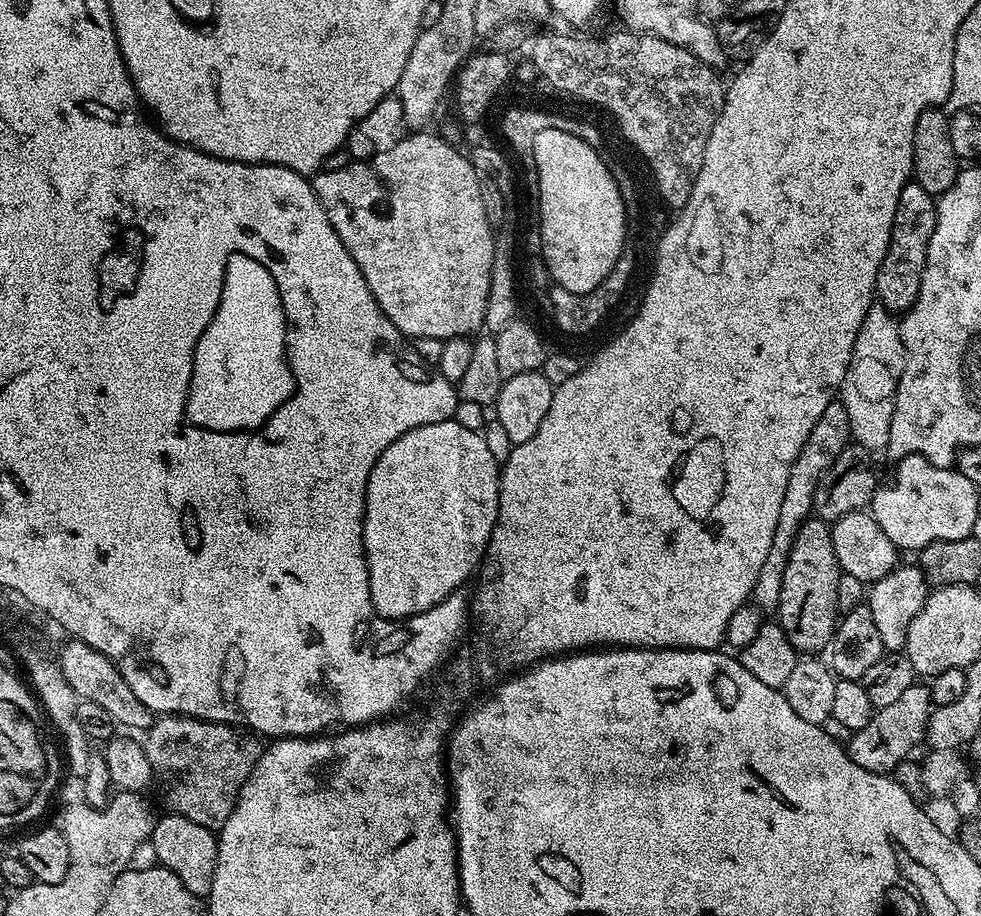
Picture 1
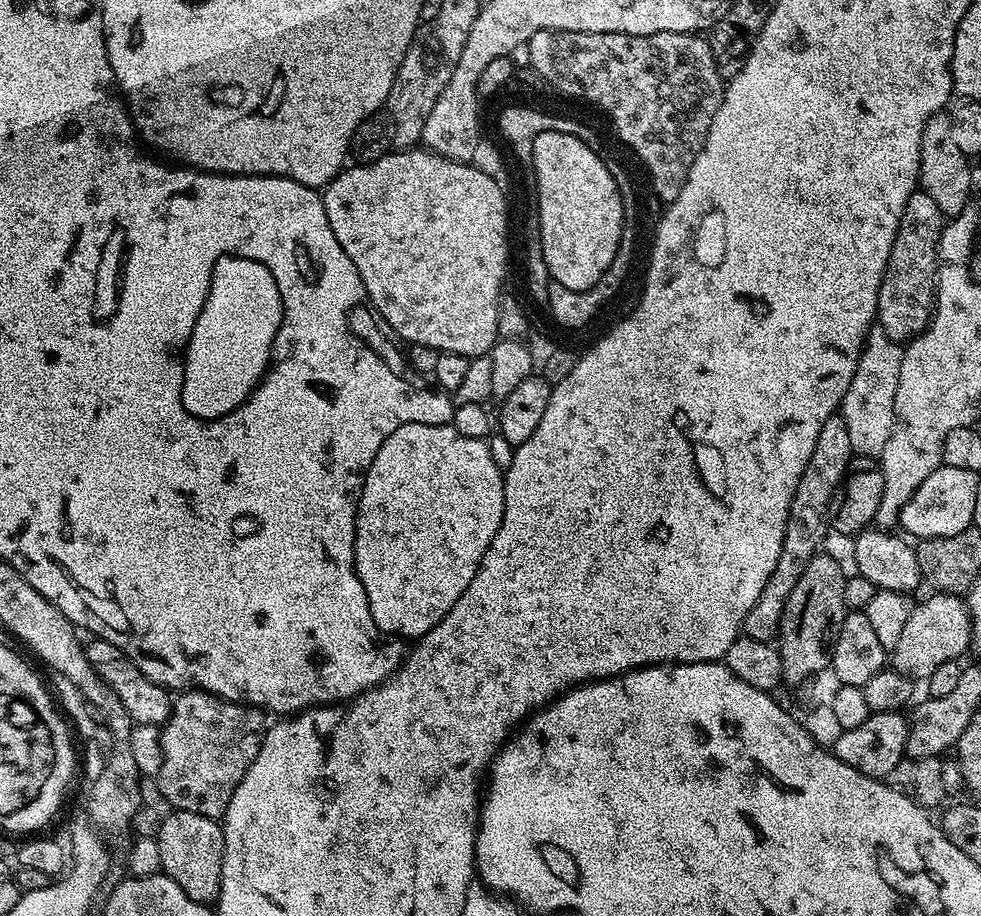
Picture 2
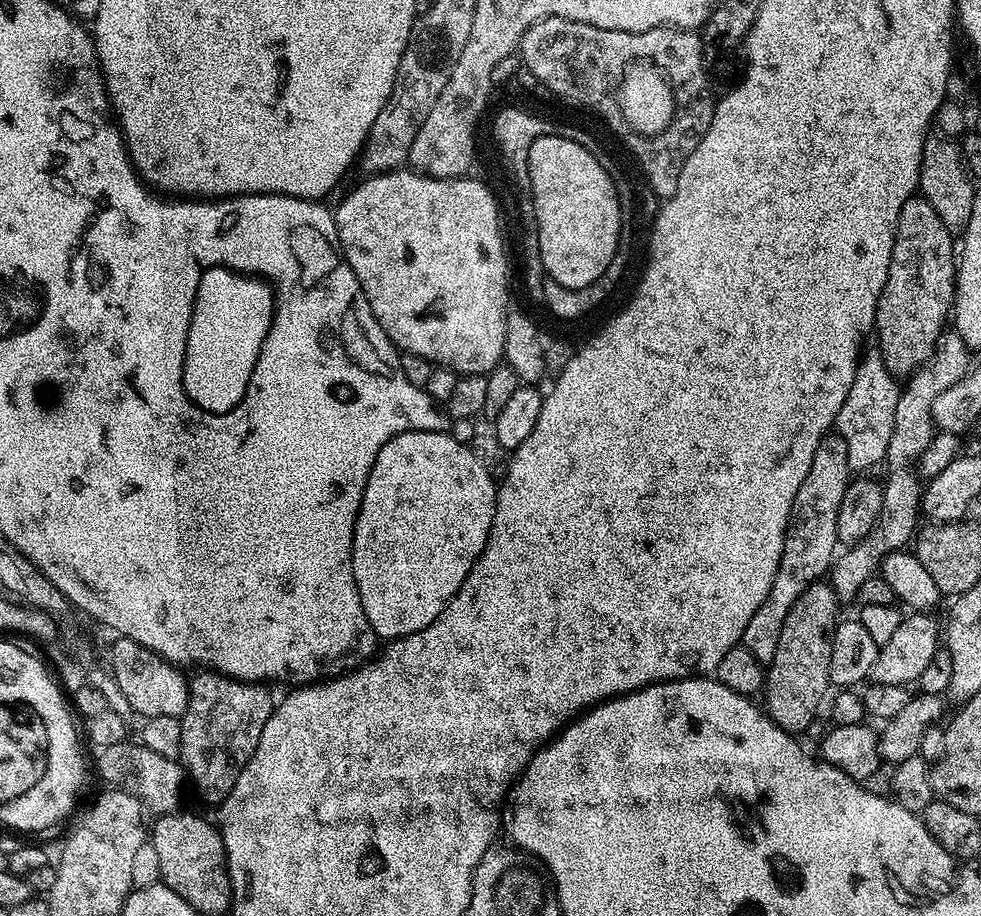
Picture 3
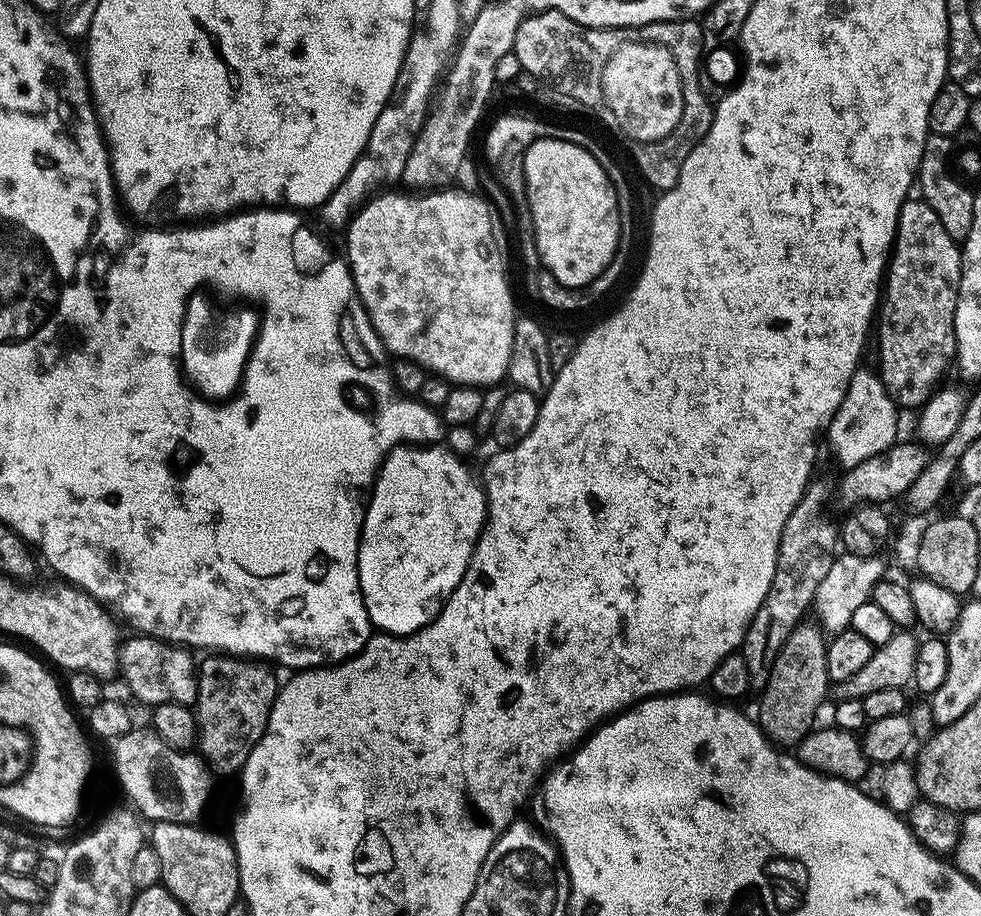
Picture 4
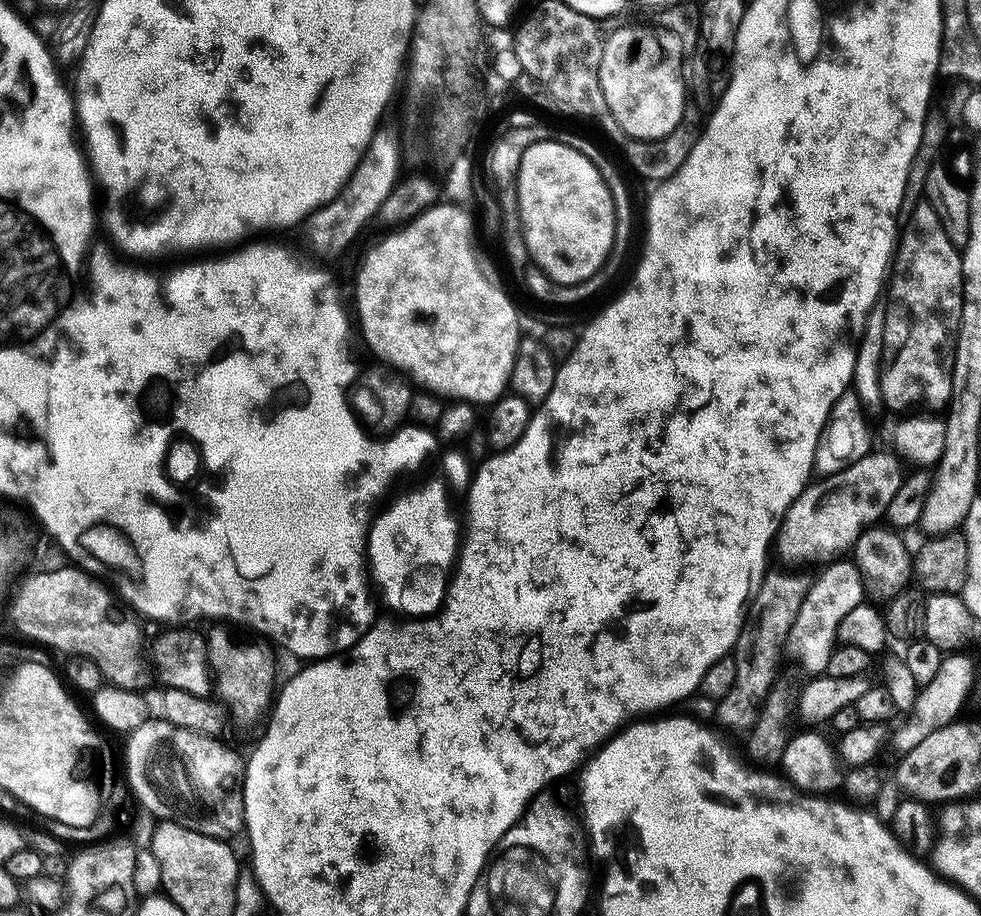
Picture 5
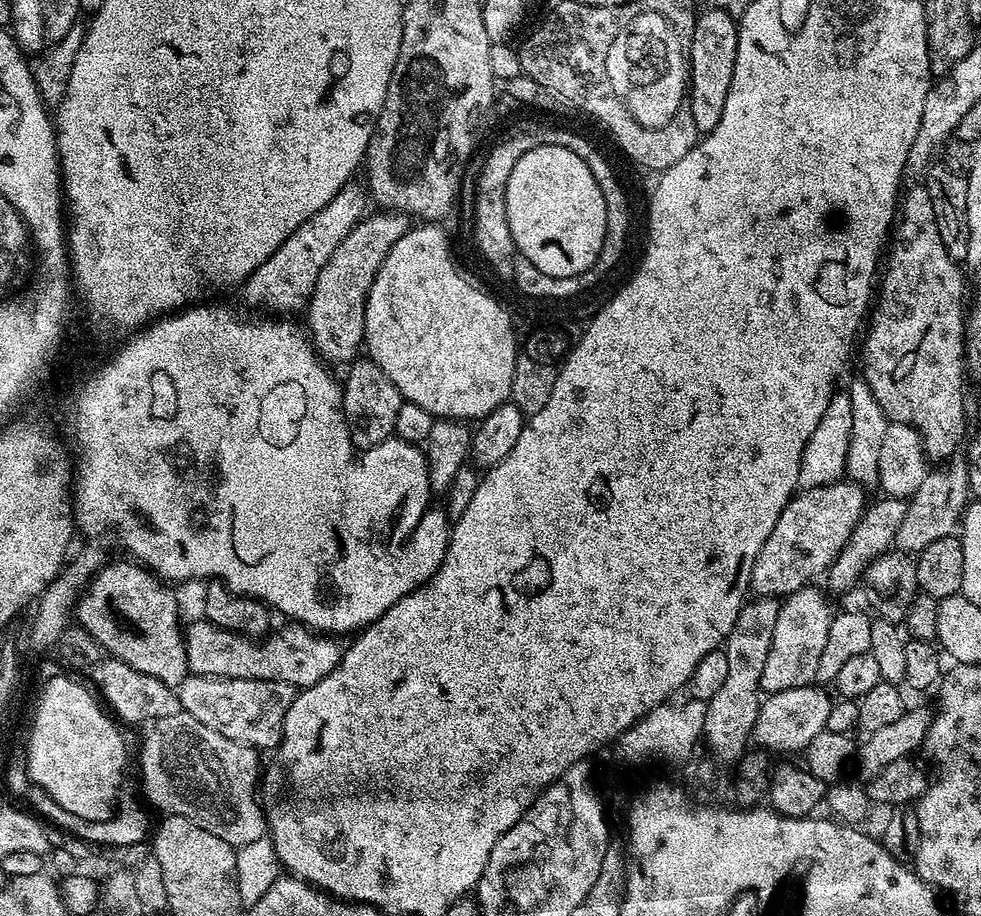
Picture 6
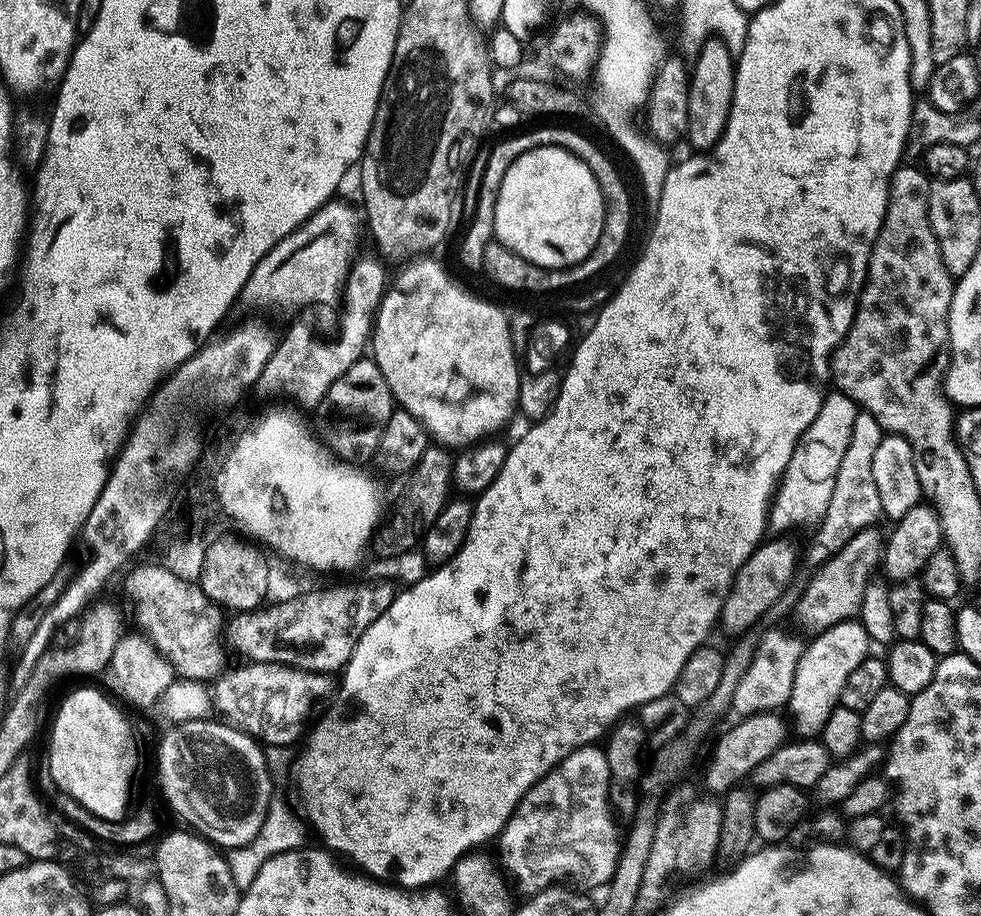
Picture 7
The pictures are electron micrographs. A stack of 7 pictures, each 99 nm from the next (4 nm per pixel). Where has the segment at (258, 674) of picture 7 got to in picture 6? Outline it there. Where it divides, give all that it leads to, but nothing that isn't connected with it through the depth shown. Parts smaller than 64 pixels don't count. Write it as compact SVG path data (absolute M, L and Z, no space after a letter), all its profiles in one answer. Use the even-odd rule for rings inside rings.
M191 674L174 690L175 699L180 699L179 707L187 716L198 718L202 726L210 726L210 730L218 730L218 734L226 734L226 738L257 750L275 749L279 745L286 710L290 710L296 693L291 684L281 684L278 680Z

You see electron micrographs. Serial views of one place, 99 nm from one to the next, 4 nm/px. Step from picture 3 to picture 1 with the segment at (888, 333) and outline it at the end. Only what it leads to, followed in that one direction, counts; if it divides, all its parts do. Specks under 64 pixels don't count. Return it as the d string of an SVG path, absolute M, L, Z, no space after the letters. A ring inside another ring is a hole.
M909 182L898 194L898 210L894 210L894 226L890 234L890 246L876 279L875 299L879 307L893 314L903 314L918 298L918 286L922 286L922 270L926 266L926 254L930 246L930 234L936 225L936 200L922 186Z

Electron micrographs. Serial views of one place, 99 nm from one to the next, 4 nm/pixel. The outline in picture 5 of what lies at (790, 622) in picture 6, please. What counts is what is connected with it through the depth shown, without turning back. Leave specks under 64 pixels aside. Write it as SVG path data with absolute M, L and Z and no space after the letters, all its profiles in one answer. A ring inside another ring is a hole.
M837 559L825 568L828 569L817 580L809 583L806 598L802 598L802 606L798 606L794 626L790 626L786 645L787 659L792 659L802 671L812 672L808 674L827 673L830 654L838 646L836 635L842 618L866 600L860 570L851 559Z

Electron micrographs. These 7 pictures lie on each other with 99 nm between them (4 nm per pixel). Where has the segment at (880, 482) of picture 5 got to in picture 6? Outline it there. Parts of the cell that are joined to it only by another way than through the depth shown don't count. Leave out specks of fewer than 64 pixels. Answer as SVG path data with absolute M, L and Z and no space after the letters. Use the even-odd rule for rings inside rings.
M848 478L821 488L797 491L782 510L774 530L770 530L770 538L754 562L751 591L757 597L783 598L799 588L809 587L819 572L820 575L827 573L864 514L864 494L865 489Z

